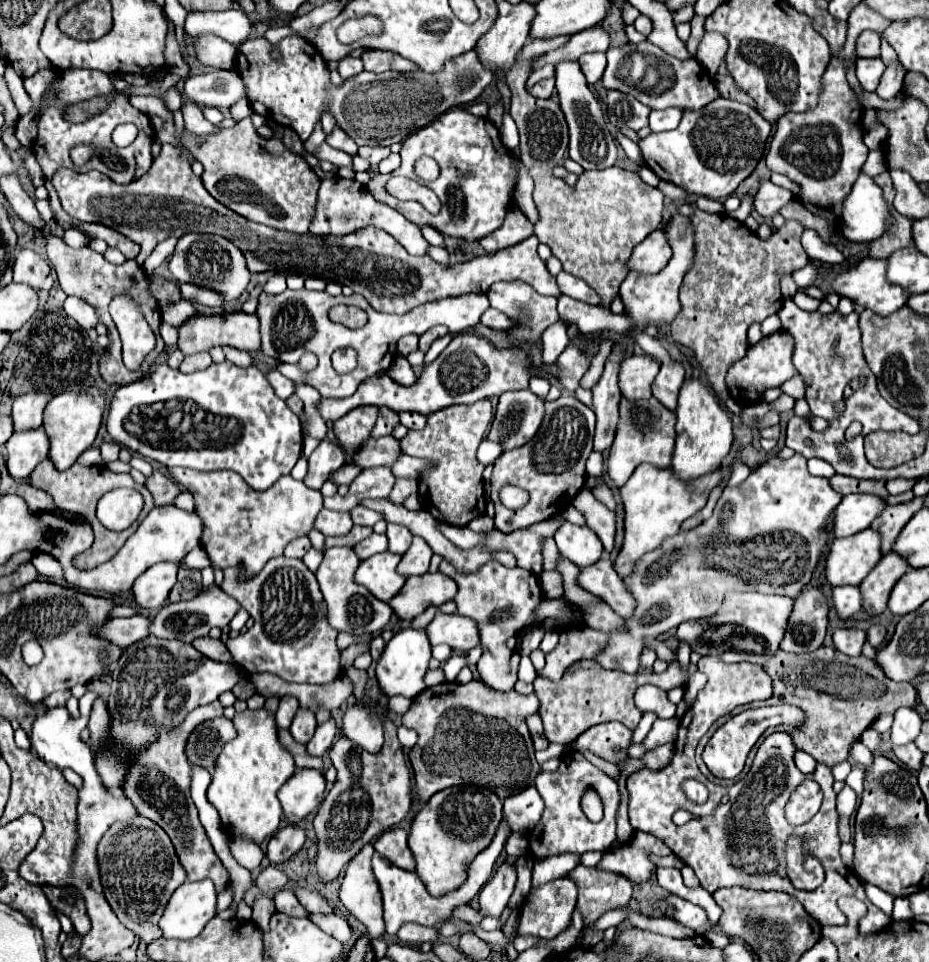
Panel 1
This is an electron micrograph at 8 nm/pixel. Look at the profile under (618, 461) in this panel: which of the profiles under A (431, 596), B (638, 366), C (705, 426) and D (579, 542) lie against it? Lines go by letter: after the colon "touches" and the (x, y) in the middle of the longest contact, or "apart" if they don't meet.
A: apart
B: touches (635, 400)
C: touches (675, 439)
D: apart

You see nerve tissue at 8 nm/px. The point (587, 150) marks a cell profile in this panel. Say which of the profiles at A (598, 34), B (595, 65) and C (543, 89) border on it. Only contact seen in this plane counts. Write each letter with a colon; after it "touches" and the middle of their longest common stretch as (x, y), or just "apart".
A: touches (565, 59)
B: touches (583, 74)
C: touches (555, 85)

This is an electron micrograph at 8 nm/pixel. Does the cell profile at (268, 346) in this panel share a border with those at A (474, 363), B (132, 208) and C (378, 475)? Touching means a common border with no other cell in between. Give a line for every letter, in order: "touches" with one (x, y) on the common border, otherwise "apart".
A: touches (355, 390)
B: touches (415, 306)
C: apart

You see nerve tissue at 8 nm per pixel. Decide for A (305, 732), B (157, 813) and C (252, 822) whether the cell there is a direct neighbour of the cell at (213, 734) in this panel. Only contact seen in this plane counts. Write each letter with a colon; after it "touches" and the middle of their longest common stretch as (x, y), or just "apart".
A: apart
B: touches (190, 735)
C: touches (224, 743)

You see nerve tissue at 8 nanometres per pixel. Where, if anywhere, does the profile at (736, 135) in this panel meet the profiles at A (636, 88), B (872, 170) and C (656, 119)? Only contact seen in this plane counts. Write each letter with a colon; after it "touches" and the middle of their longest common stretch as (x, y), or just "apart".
A: touches (703, 106)
B: apart
C: touches (670, 129)

